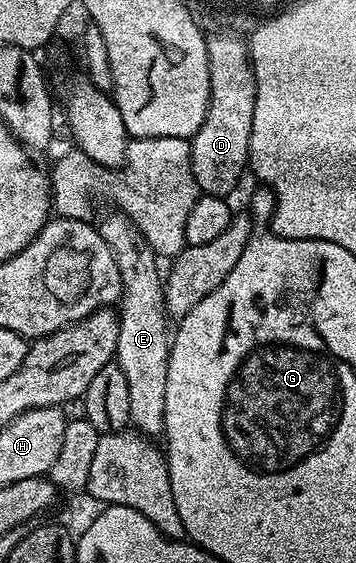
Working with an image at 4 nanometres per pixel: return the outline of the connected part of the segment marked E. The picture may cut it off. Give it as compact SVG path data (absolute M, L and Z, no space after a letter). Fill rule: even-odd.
M123 213L108 215L98 230L102 241L110 245L114 265L122 277L124 294L120 297L118 314L118 345L114 361L126 377L130 389L131 426L148 437L163 436L164 410L166 409L166 373L168 372L168 352L170 350L170 317L164 309L164 284L162 267L158 262L156 250L142 237L128 216Z

